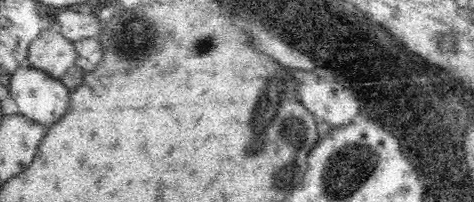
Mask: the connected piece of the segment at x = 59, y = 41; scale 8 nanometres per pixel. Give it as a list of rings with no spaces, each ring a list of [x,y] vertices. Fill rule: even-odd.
[[[52,21],[28,49],[26,65],[44,70],[52,78],[61,80],[76,63],[78,52],[75,43],[60,32],[60,24]]]

